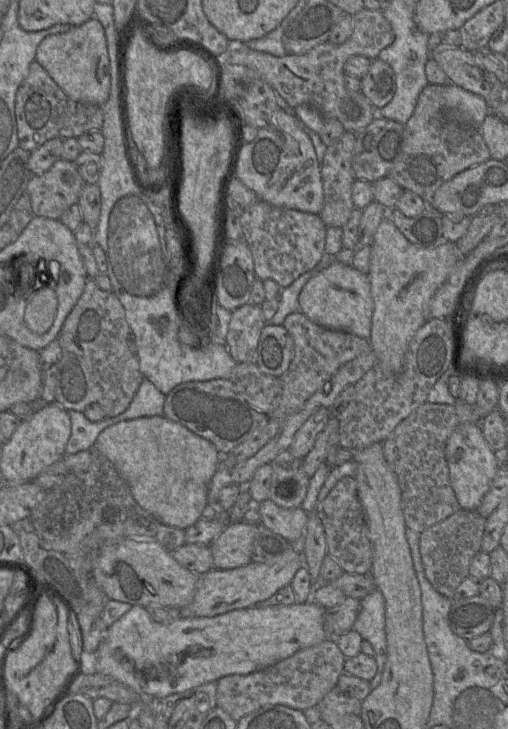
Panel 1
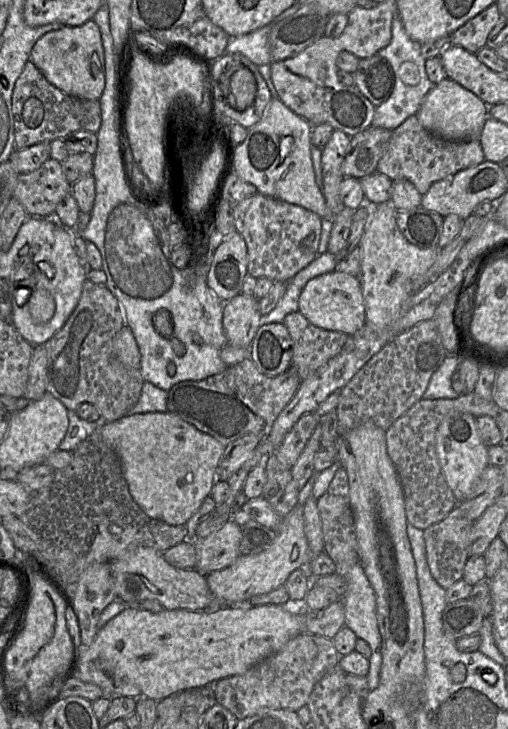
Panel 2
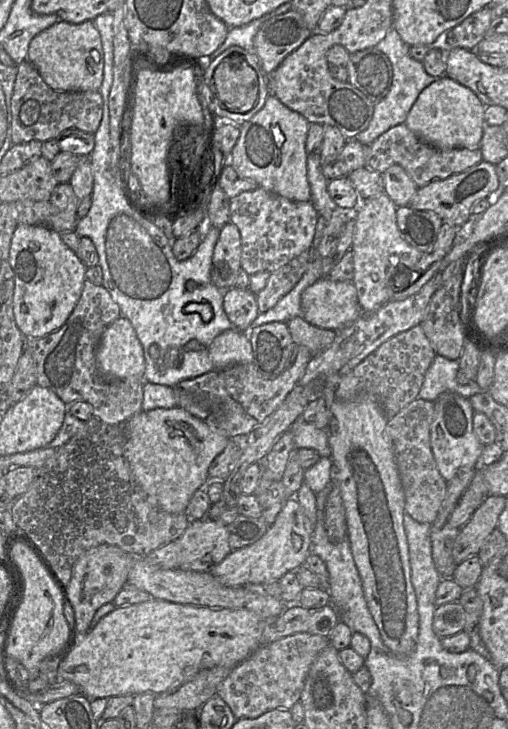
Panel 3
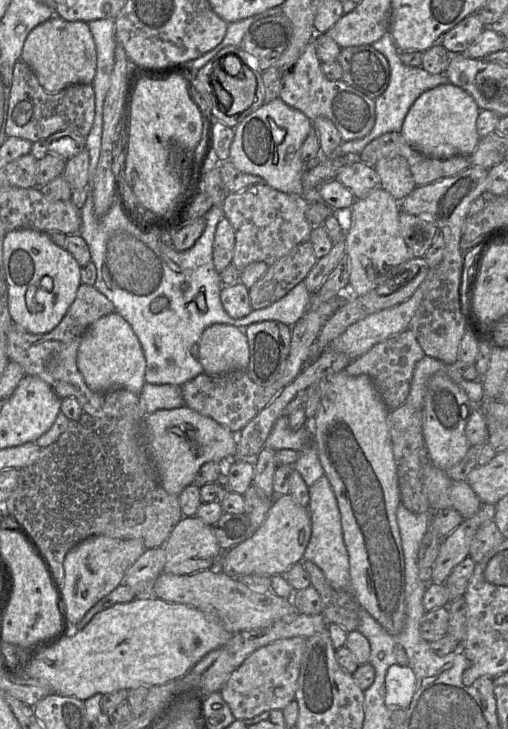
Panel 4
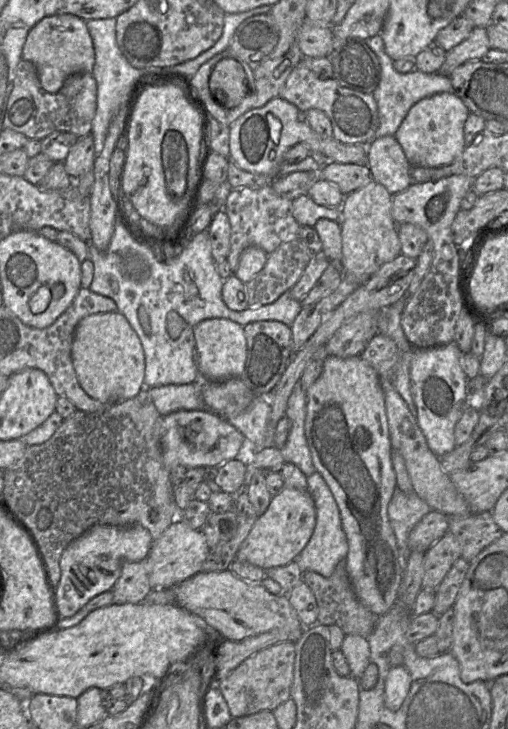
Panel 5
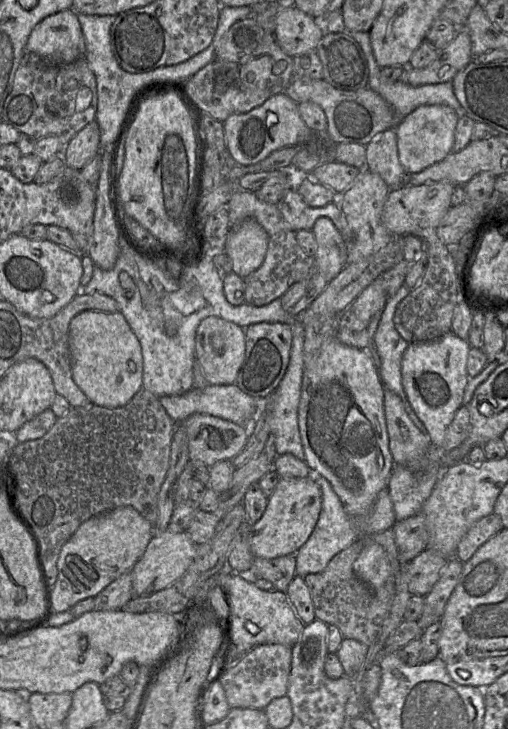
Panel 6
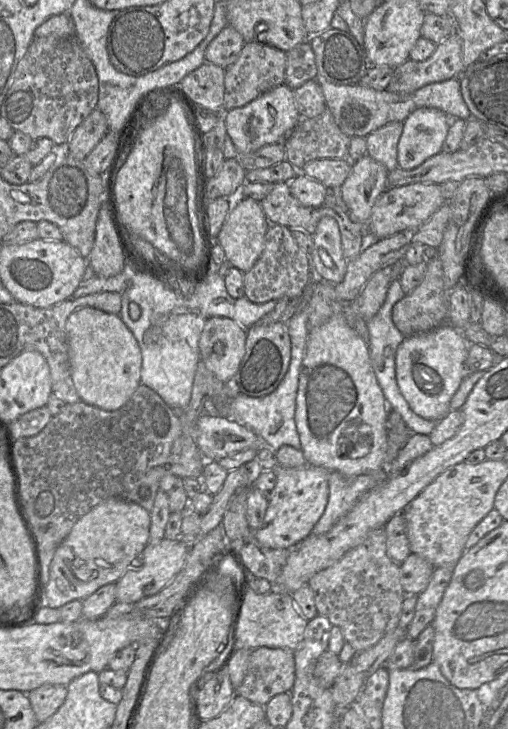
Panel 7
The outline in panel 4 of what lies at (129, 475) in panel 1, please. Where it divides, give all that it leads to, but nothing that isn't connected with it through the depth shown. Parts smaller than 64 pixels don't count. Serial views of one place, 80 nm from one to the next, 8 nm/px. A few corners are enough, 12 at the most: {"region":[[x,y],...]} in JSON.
{"region":[[187,406],[146,415],[159,483],[175,496],[238,435]]}

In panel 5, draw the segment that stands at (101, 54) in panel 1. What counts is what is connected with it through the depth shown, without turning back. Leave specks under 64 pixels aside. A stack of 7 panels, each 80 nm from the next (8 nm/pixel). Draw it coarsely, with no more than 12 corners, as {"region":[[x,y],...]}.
{"region":[[66,12],[28,32],[22,59],[48,93],[92,73],[86,21]]}

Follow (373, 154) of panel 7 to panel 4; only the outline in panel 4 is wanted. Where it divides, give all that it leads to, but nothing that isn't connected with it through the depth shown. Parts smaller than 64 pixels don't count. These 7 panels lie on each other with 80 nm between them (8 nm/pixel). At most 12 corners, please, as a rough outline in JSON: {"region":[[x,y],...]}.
{"region":[[402,156],[379,160],[380,187],[398,202],[416,187]]}

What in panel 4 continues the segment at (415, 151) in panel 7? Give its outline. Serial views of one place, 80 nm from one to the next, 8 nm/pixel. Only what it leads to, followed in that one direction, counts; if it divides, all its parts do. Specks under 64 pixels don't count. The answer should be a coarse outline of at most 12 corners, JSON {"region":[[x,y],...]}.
{"region":[[448,82],[422,93],[400,133],[434,159],[469,156],[480,108]]}

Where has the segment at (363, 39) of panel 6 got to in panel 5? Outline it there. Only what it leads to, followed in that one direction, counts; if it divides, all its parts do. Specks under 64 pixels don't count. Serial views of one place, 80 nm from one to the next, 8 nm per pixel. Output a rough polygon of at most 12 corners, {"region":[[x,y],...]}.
{"region":[[380,34],[365,42],[381,79],[374,139],[394,136],[421,99],[454,92],[449,76],[397,72]]}

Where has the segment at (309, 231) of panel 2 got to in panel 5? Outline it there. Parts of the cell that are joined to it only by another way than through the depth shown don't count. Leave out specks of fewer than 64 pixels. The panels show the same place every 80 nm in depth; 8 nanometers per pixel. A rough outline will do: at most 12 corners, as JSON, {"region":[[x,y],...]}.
{"region":[[270,185],[233,189],[227,262],[298,238],[292,201]]}

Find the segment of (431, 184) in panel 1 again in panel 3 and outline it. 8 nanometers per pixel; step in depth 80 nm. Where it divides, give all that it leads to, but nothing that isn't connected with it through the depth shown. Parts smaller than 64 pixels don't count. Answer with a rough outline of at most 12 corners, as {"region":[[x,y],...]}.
{"region":[[405,123],[370,144],[365,168],[398,164],[420,188],[482,160],[442,150]]}

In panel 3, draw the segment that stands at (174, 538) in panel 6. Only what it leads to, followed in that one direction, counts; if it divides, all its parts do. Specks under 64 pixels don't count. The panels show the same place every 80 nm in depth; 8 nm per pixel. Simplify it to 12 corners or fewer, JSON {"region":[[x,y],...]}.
{"region":[[190,521],[179,569],[211,572],[231,551],[225,524]]}

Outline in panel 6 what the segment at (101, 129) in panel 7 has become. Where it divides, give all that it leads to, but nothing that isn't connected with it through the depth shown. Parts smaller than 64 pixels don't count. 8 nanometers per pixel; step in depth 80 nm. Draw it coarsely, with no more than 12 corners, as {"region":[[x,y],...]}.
{"region":[[94,120],[64,146],[58,158],[81,170],[100,152]]}

